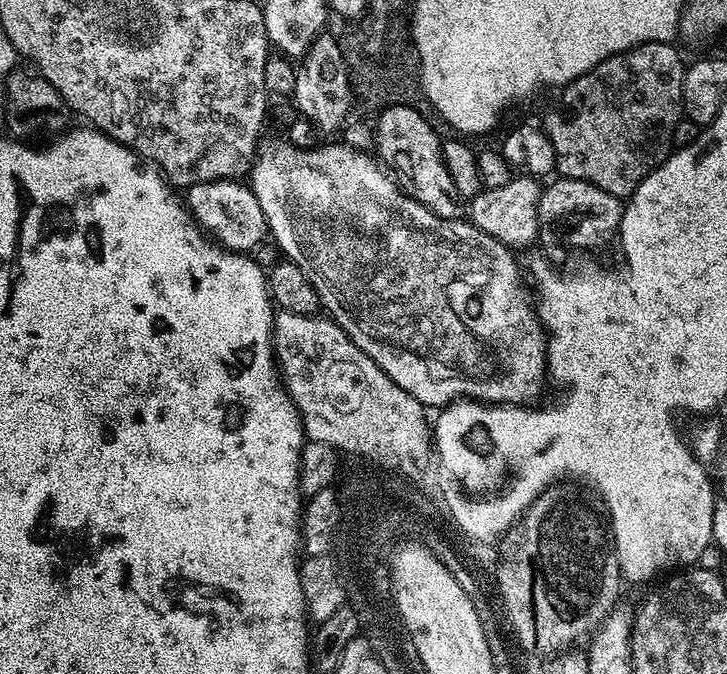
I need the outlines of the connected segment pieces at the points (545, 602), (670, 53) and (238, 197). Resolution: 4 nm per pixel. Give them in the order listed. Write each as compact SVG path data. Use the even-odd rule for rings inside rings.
M555 482L547 485L544 491L538 494L536 500L532 501L534 510L544 510L544 516L540 518L540 524L538 524L538 536L536 536L534 554L530 556L530 562L528 562L528 566L530 566L530 604L533 606L534 634L536 635L535 651L537 653L548 652L544 654L555 654L569 649L573 645L571 643L574 640L578 640L584 635L587 637L589 634L595 633L596 629L608 619L610 613L617 607L616 599L620 596L620 584L622 585L620 563L616 557L616 545L610 531L610 517L605 511L606 505L603 499L596 494L588 496L588 492L584 488L575 488L572 484L564 483L572 482Z
M671 43L639 44L629 52L606 58L561 91L560 108L549 114L542 127L554 146L556 172L563 179L590 182L606 194L630 198L640 183L668 159L674 148L674 126L684 116L682 82L686 67L672 47Z
M239 179L191 184L186 190L186 203L193 220L215 243L225 249L248 254L266 236L266 225L260 214L258 198L252 193L251 187Z

